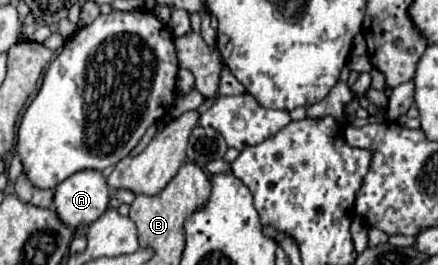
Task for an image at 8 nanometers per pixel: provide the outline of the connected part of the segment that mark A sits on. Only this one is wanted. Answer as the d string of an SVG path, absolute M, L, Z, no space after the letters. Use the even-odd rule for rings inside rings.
M94 169L78 171L56 187L54 209L74 229L94 223L108 209L108 203L106 177Z

